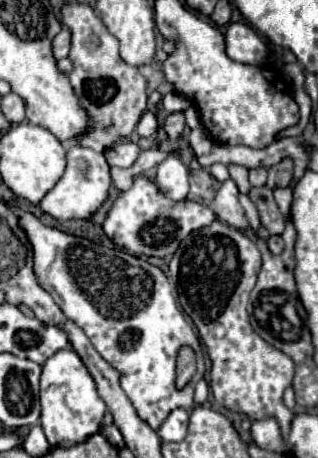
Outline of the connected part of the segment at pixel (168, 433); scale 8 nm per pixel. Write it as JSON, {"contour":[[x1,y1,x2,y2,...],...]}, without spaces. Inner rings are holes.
{"contour":[[178,408,170,412,170,416,162,422,156,434,164,442,180,442,186,436,186,428,188,428,188,412]]}

